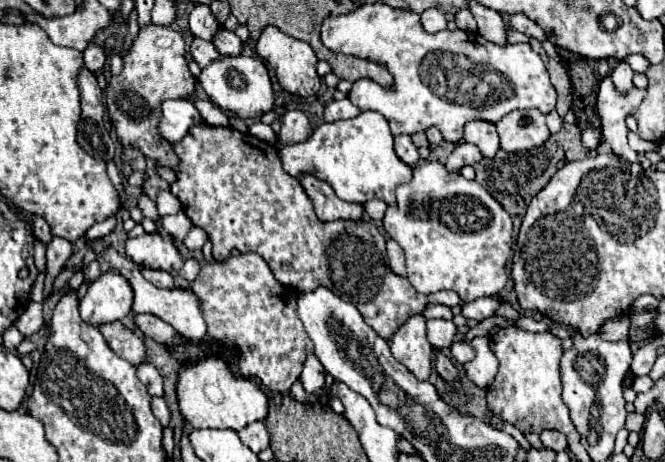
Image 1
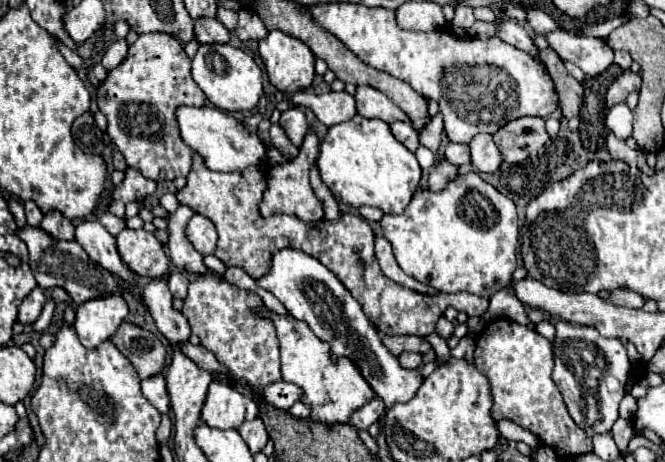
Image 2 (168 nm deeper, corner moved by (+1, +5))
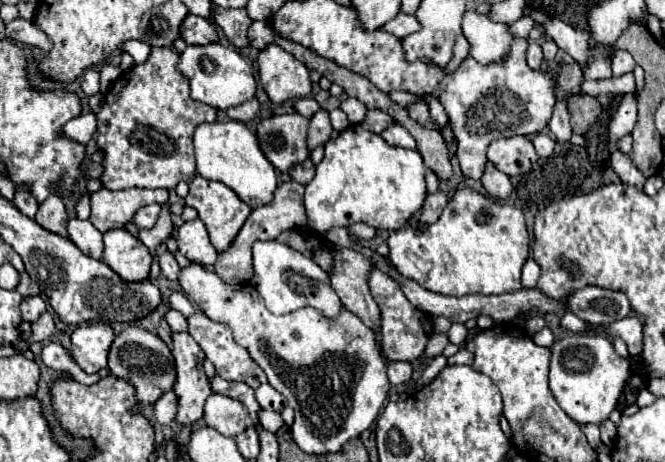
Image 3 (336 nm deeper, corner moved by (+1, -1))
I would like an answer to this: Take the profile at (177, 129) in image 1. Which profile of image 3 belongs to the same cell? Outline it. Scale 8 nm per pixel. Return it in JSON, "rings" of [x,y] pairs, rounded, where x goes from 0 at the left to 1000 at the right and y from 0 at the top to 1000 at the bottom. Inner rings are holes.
{"rings":[[[355,260],[298,268],[292,281],[292,325],[298,377],[304,385],[328,390],[346,403],[379,450],[388,450],[409,433],[409,416],[418,403],[412,359],[397,338],[388,316],[388,299],[373,281],[370,268]]]}

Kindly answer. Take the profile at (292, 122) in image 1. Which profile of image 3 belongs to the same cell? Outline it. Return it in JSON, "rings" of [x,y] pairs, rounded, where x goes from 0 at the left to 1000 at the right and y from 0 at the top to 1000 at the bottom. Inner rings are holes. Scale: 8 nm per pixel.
{"rings":[[[448,242],[409,251],[391,260],[385,273],[394,329],[424,372],[433,372],[442,355],[454,355],[466,338],[460,286],[463,260]]]}

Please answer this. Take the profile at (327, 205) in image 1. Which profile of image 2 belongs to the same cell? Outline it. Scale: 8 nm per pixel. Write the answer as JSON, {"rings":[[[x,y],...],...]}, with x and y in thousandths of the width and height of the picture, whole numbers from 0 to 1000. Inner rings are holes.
{"rings":[[[463,281],[460,299],[457,299],[457,312],[451,316],[448,342],[442,342],[433,355],[418,355],[418,359],[409,359],[406,364],[406,372],[403,372],[403,398],[400,398],[400,411],[397,411],[397,429],[391,437],[391,463],[397,472],[412,468],[412,463],[442,463],[445,472],[451,472],[457,481],[484,476],[484,468],[487,468],[484,442],[472,424],[469,403],[466,403],[466,390],[463,390],[463,368],[475,351],[478,316],[481,316],[478,290],[472,281]]]}

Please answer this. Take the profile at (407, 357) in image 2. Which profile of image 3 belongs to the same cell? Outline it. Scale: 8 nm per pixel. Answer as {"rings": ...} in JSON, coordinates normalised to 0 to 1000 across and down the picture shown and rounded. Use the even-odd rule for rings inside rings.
{"rings":[[[583,784],[583,818],[589,835],[602,835],[617,827],[620,818],[620,788],[617,784]]]}

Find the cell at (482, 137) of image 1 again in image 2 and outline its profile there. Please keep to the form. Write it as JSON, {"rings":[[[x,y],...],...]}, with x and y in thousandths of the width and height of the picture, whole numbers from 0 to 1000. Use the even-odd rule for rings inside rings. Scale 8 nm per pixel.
{"rings":[[[719,290],[707,307],[707,333],[710,333],[710,359],[719,372],[743,377],[752,368],[755,333],[749,329],[743,303],[737,290]]]}

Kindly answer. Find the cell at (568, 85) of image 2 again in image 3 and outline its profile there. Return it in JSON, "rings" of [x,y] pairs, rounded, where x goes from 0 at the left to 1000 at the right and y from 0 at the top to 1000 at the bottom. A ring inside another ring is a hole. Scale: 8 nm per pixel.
{"rings":[[[857,203],[854,208],[854,242],[857,242],[857,268],[866,290],[878,290],[887,268],[896,264],[896,251],[902,247],[905,229],[893,208],[884,203]]]}

